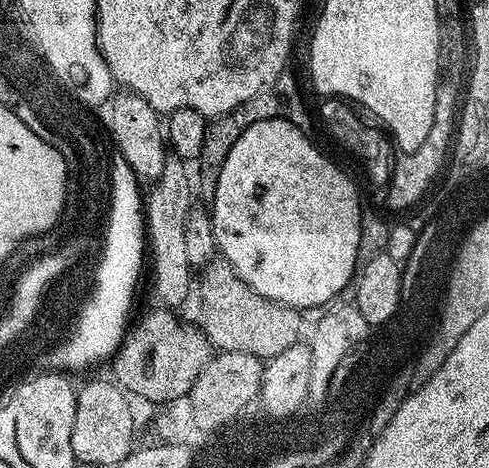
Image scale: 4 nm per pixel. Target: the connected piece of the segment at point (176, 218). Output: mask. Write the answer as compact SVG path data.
M172 155L165 160L162 167L162 175L147 190L146 200L143 202L144 220L146 222L146 245L150 250L150 265L152 261L152 285L156 288L156 297L161 306L177 307L188 297L188 280L192 273L188 270L190 258L186 255L186 215L191 211L194 204L194 185L188 182L189 166L181 161L179 157Z

